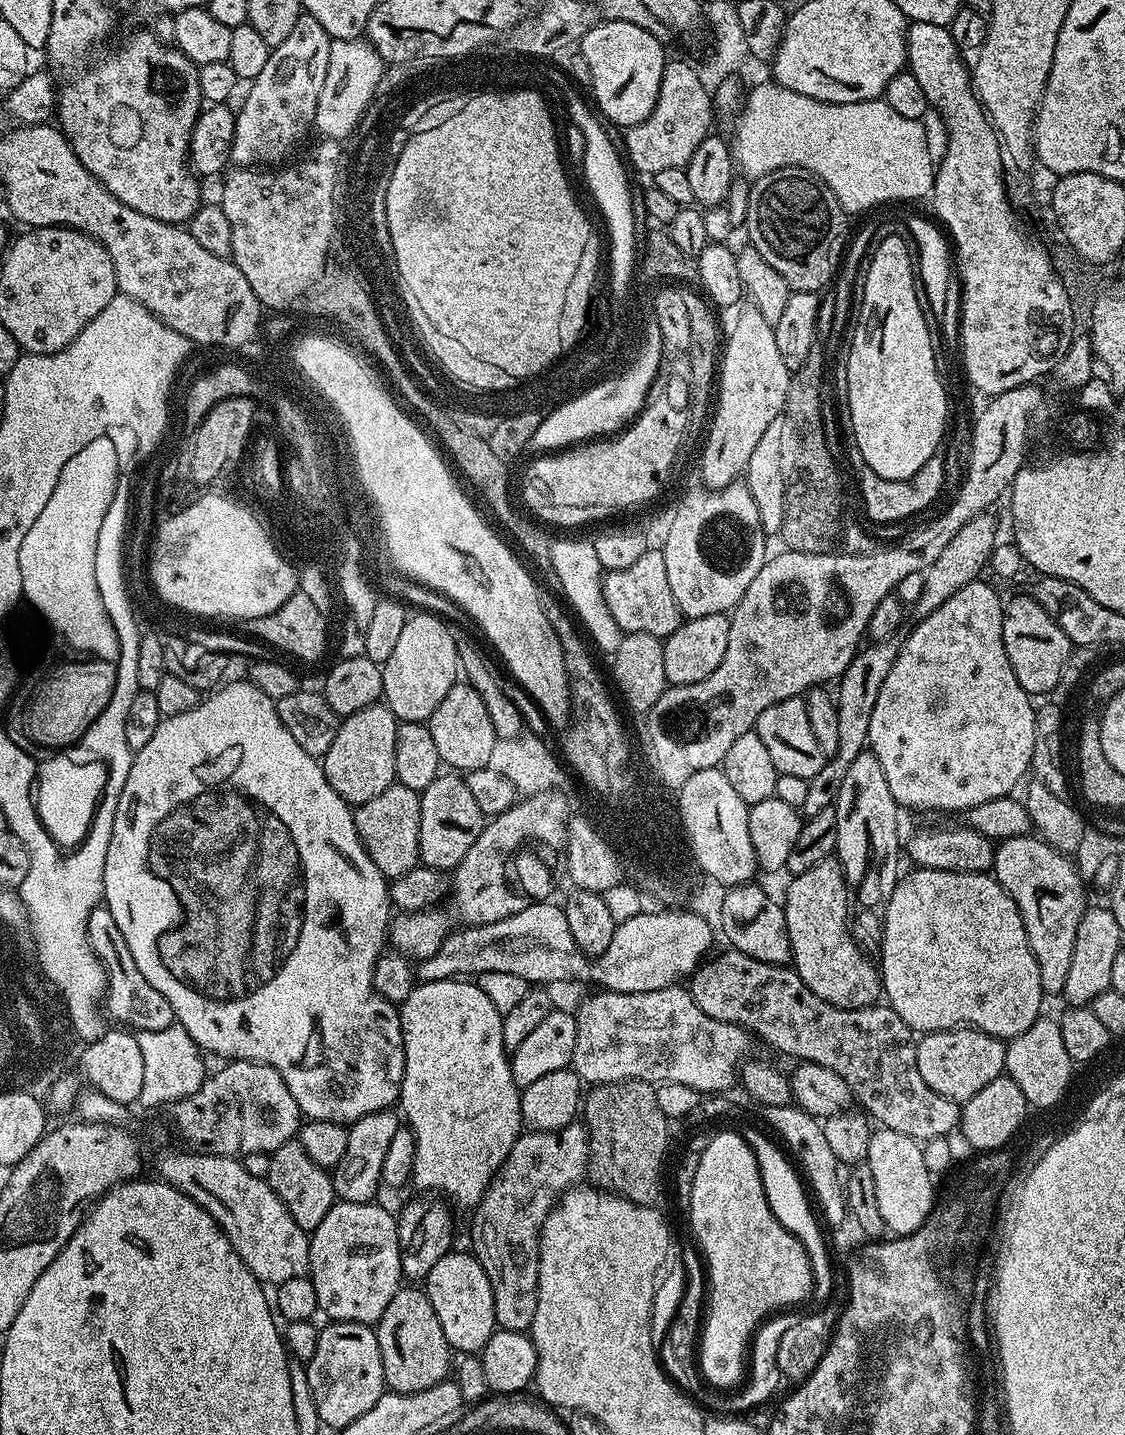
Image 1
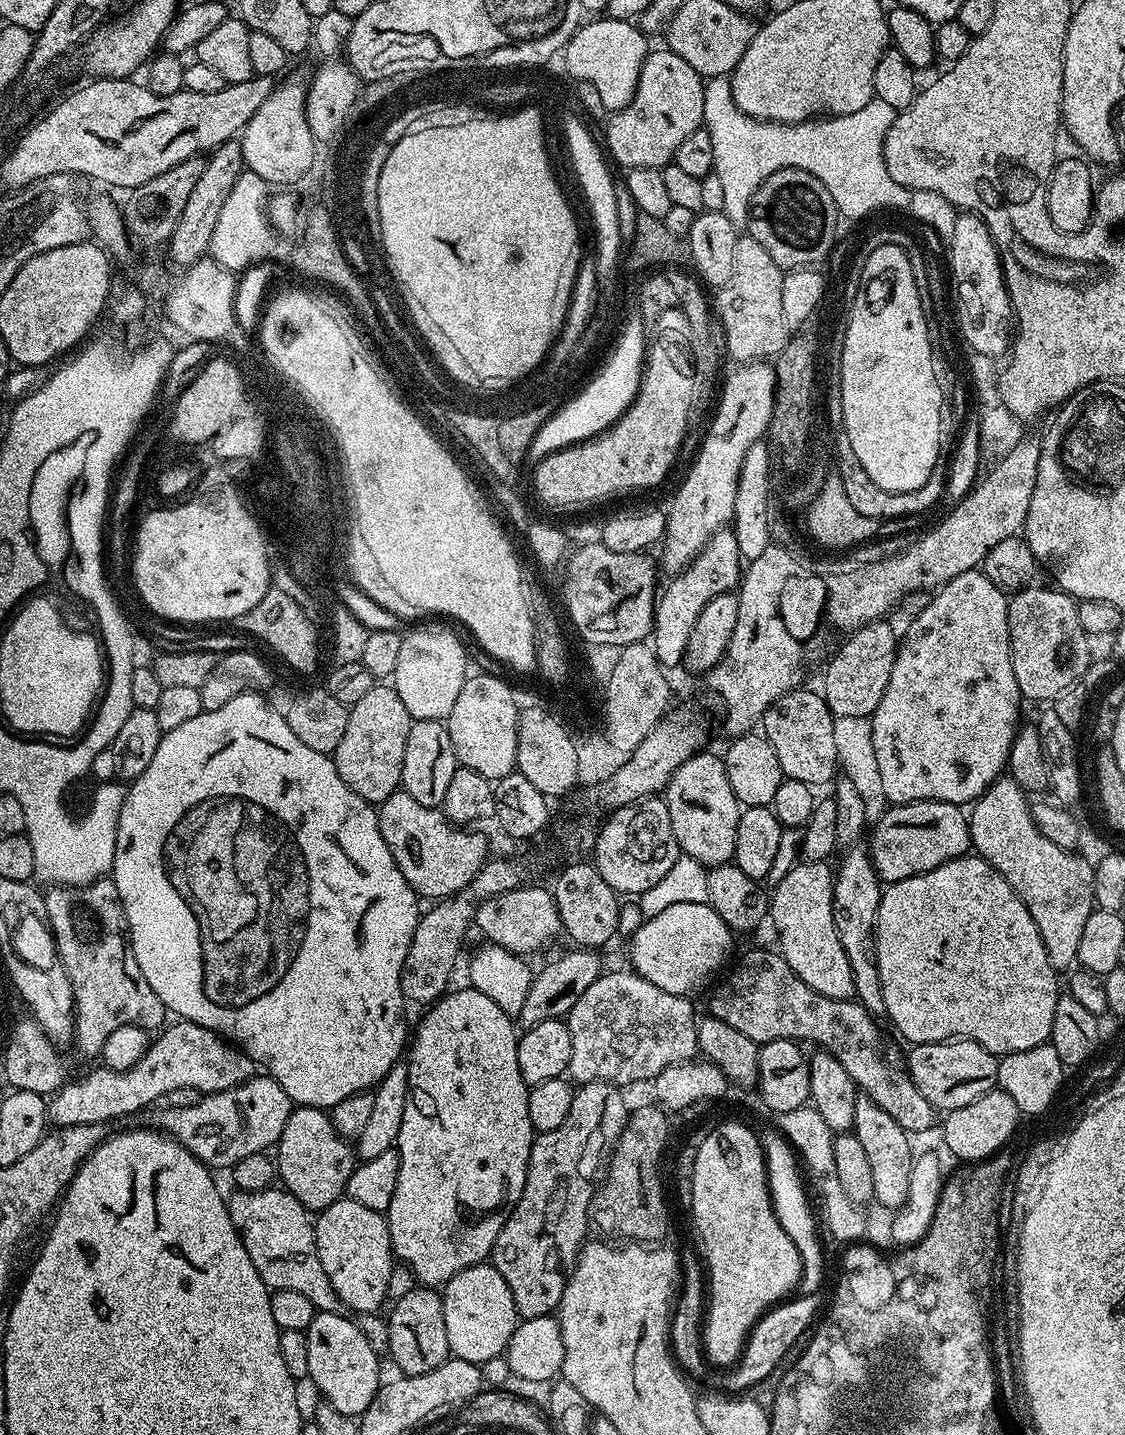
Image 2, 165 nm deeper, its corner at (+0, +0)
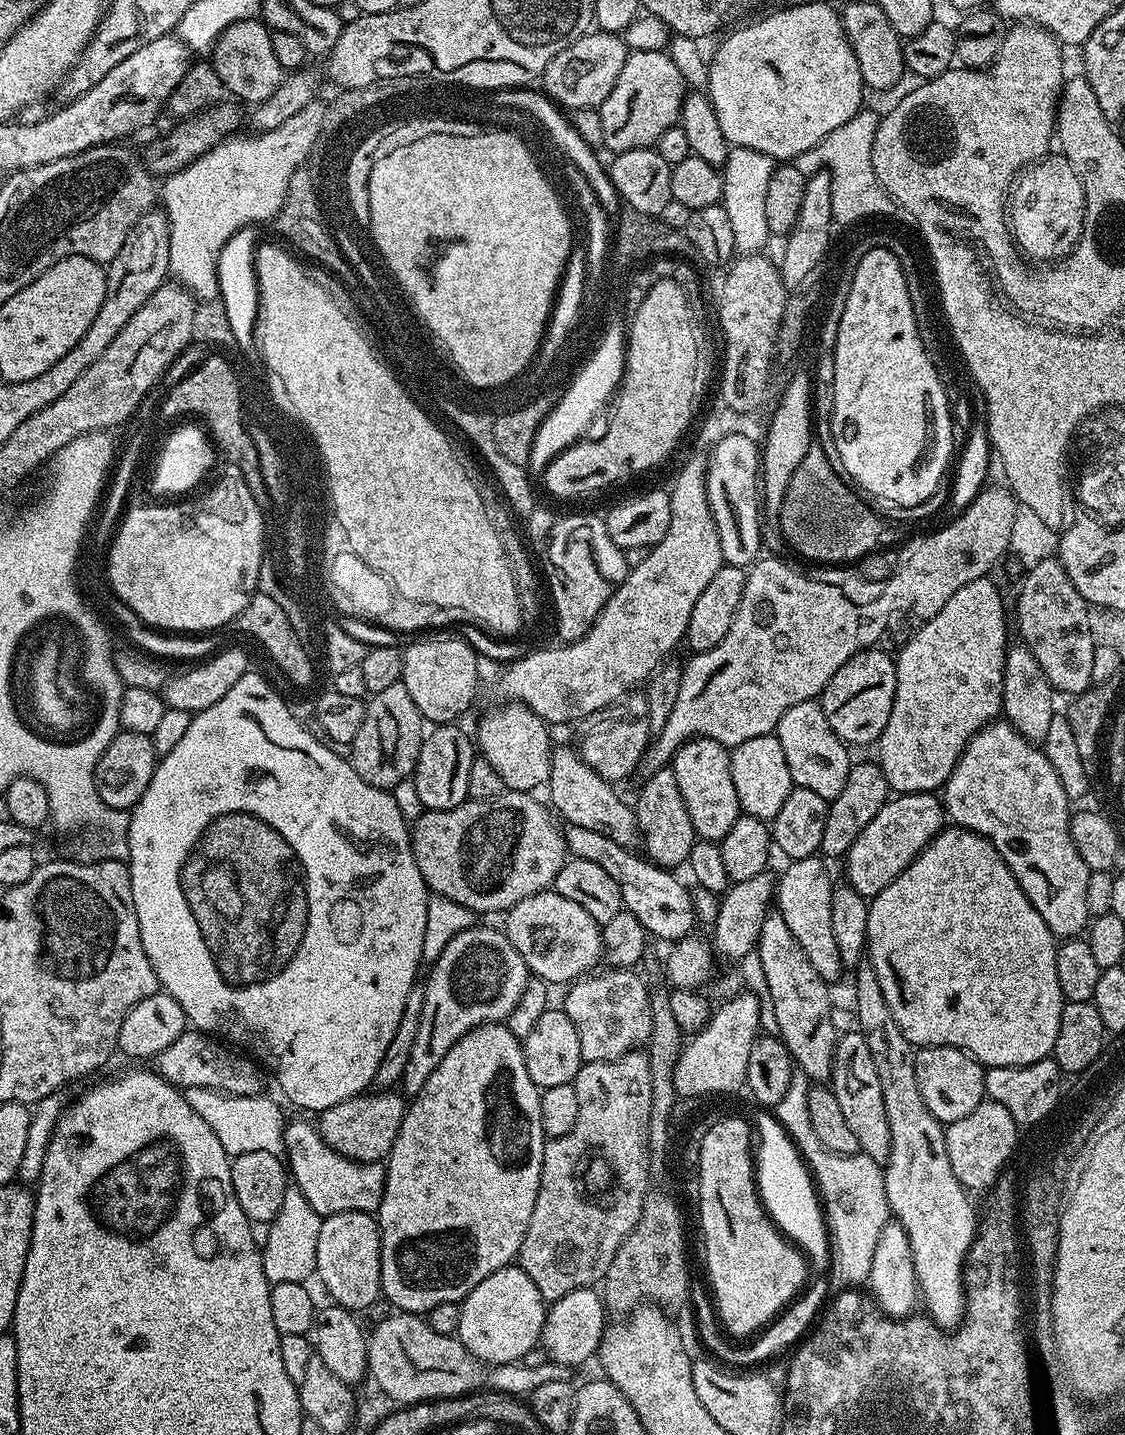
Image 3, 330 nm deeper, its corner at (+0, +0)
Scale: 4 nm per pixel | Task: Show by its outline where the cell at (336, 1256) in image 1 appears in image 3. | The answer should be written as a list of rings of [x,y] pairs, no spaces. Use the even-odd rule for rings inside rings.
[[[343,1212],[322,1219],[322,1230],[318,1230],[318,1254],[315,1275],[320,1276],[326,1291],[332,1295],[331,1303],[347,1308],[353,1314],[363,1313],[370,1302],[381,1299],[380,1291],[380,1226],[375,1215],[366,1212]]]

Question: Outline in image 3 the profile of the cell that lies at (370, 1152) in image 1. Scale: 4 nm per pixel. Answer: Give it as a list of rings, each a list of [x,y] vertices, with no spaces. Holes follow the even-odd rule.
[[[473,926],[457,932],[451,937],[449,944],[441,950],[441,956],[431,965],[432,977],[429,978],[428,984],[423,985],[424,1001],[422,1018],[418,1022],[418,1038],[414,1041],[410,1062],[406,1062],[406,1074],[402,1081],[402,1092],[405,1097],[415,1098],[420,1093],[422,1086],[426,1086],[426,1078],[434,1074],[438,1062],[446,1058],[450,1048],[466,1033],[484,1024],[507,1021],[514,1006],[518,1006],[528,985],[530,973],[522,954],[514,950],[514,942],[510,942],[507,932],[496,928]]]

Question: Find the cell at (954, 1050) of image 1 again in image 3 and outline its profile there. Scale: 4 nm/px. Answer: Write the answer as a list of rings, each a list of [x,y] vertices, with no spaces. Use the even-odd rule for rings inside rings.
[[[924,1046],[916,1052],[916,1073],[918,1074],[918,1090],[922,1090],[922,1102],[934,1114],[934,1118],[947,1126],[958,1122],[958,1118],[966,1118],[974,1106],[985,1100],[984,1074],[985,1067],[973,1056],[950,1046]]]

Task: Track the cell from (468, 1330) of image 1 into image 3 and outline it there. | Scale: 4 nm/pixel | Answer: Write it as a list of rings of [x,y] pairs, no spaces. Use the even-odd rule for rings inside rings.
[[[518,1266],[499,1268],[482,1278],[482,1282],[459,1301],[459,1306],[458,1338],[466,1350],[485,1365],[515,1364],[526,1350],[540,1344],[546,1301],[538,1294],[538,1286],[534,1286],[530,1274]]]

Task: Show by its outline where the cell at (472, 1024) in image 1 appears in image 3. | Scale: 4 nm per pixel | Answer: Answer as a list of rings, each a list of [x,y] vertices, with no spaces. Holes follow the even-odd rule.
[[[507,1023],[484,1024],[465,1034],[438,1062],[434,1074],[426,1078],[426,1086],[407,1105],[404,1121],[398,1130],[392,1152],[386,1158],[384,1197],[380,1203],[378,1223],[380,1226],[380,1291],[402,1312],[427,1314],[434,1306],[455,1304],[470,1294],[482,1278],[494,1274],[494,1270],[509,1267],[519,1257],[522,1238],[530,1226],[530,1214],[534,1214],[534,1202],[538,1202],[538,1186],[542,1178],[542,1158],[546,1137],[542,1130],[541,1089],[526,1071],[524,1046],[517,1036],[510,1034]]]

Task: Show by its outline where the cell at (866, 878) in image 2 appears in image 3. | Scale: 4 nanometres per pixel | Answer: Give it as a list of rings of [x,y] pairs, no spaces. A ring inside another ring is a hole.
[[[861,963],[855,969],[856,976],[856,1020],[858,1030],[866,1038],[866,1046],[870,1046],[870,1055],[874,1058],[874,1066],[878,1069],[878,1079],[882,1085],[882,1098],[886,1101],[886,1119],[890,1122],[890,1158],[883,1165],[884,1185],[888,1199],[889,1213],[902,1226],[909,1239],[913,1269],[916,1272],[916,1287],[924,1302],[926,1315],[938,1327],[951,1330],[964,1319],[964,1259],[978,1231],[978,1212],[972,1209],[968,1201],[969,1193],[954,1178],[954,1169],[950,1166],[950,1154],[946,1154],[945,1125],[930,1114],[926,1102],[922,1102],[922,1090],[918,1090],[918,1074],[916,1073],[916,1052],[914,1046],[902,1034],[898,1022],[894,1022],[894,1014],[890,1014],[890,1006],[886,1006],[886,997],[882,994],[882,986],[878,982],[878,974],[874,974],[871,963]]]

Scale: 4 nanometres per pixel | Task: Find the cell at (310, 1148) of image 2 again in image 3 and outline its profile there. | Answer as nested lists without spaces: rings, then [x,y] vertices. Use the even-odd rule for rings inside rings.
[[[376,1090],[371,1094],[361,1094],[319,1113],[320,1137],[335,1152],[346,1158],[374,1164],[391,1154],[405,1111],[406,1100],[399,1091]]]

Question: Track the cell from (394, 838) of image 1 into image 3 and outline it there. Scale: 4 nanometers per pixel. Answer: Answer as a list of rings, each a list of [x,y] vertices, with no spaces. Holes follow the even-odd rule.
[[[505,791],[504,795],[496,800],[469,798],[450,810],[425,811],[417,817],[410,828],[412,853],[429,893],[444,896],[450,902],[460,903],[475,914],[504,914],[518,902],[522,902],[522,898],[530,898],[534,894],[551,889],[555,885],[558,870],[562,870],[569,855],[569,850],[564,842],[561,825],[558,826],[552,821],[553,813],[549,805],[539,804],[536,798],[527,792]]]

